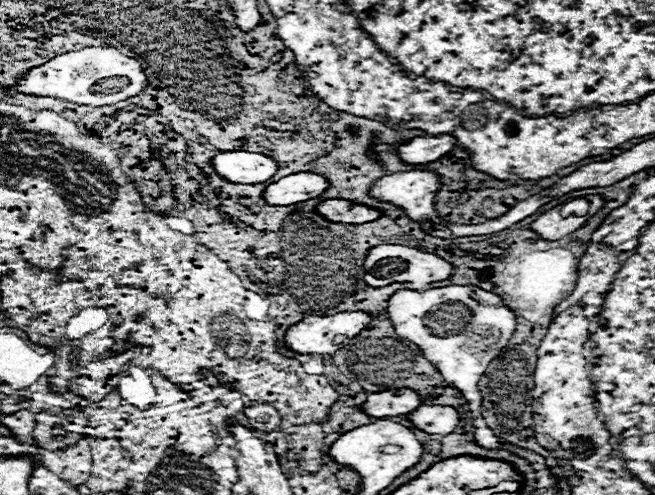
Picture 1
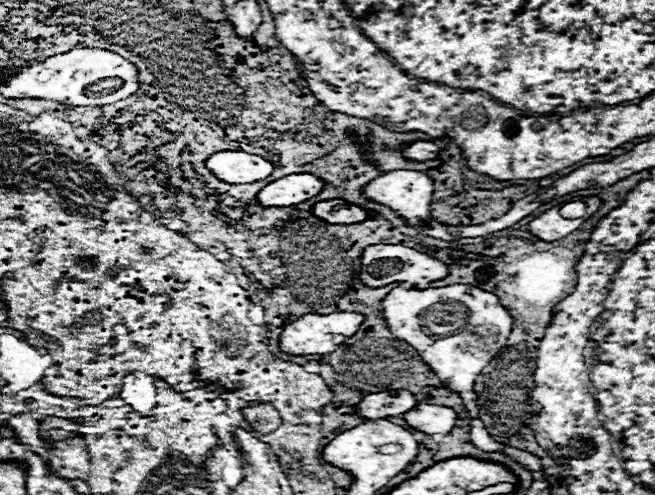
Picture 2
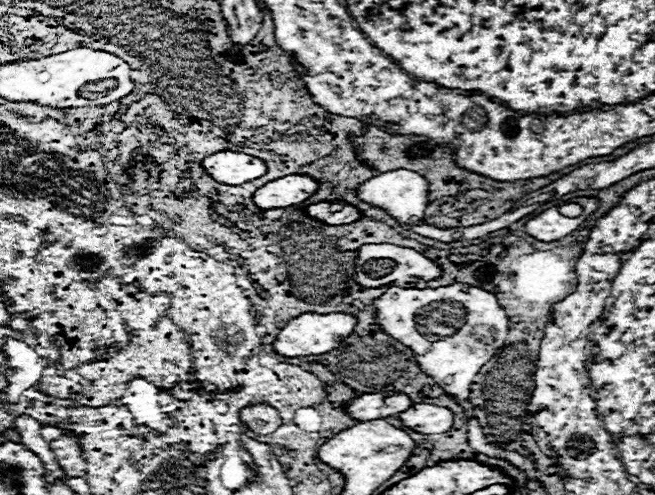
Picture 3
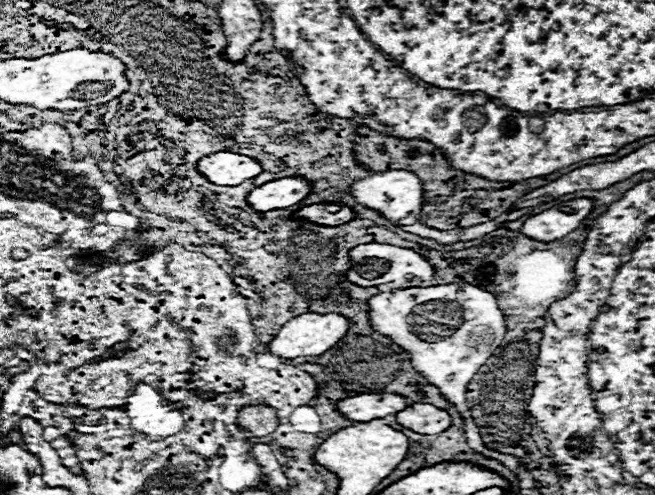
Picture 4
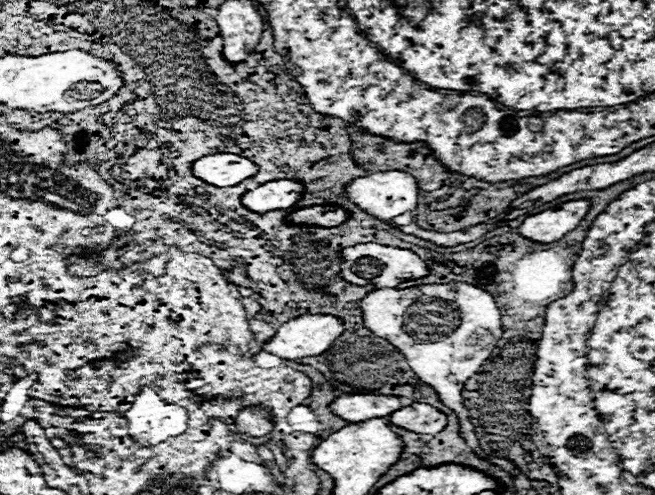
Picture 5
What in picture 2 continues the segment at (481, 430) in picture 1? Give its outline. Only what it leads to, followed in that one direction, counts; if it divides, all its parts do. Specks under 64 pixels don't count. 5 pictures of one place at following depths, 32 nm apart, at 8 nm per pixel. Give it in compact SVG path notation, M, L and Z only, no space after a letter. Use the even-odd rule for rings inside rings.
M474 416L472 418L472 424L470 424L470 442L478 448L484 448L484 450L502 450L504 446L498 446L496 442L490 440L490 434L484 430L484 426L480 424L480 420Z

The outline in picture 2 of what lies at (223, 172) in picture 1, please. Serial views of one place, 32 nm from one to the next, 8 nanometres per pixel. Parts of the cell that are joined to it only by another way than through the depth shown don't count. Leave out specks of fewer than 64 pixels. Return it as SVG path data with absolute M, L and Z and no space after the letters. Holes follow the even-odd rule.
M216 152L206 160L206 168L222 182L228 184L246 184L270 176L272 164L262 156L246 152Z

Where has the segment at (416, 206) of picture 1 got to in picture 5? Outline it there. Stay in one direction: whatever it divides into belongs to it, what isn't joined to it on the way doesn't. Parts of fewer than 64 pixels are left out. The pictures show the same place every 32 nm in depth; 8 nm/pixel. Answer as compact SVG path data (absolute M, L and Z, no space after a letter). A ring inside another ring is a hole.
M386 170L386 172L374 172L362 178L354 178L344 186L344 194L352 204L362 208L364 212L376 216L382 222L390 222L390 218L404 214L408 210L416 210L418 202L418 184L414 176L406 172L396 172L396 170Z

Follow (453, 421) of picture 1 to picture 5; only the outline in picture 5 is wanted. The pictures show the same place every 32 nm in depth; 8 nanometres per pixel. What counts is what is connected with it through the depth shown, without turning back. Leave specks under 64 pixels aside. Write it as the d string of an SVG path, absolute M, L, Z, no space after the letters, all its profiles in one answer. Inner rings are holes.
M412 402L410 406L402 406L400 410L392 412L390 422L416 434L436 434L444 430L446 414L428 404Z

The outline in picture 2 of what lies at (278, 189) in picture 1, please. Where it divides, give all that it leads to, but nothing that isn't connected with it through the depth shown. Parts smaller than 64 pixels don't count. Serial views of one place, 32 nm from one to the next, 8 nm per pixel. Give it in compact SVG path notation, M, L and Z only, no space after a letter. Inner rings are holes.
M290 174L280 180L270 182L264 186L256 200L264 208L282 208L282 206L294 206L300 204L312 196L316 196L322 190L324 182L312 174Z

